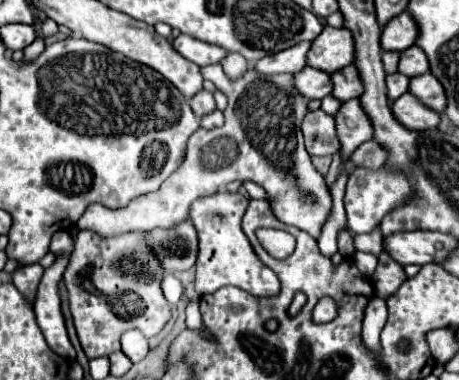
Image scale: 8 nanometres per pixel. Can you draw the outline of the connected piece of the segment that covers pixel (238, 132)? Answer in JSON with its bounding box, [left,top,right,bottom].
[78,64,332,238]

